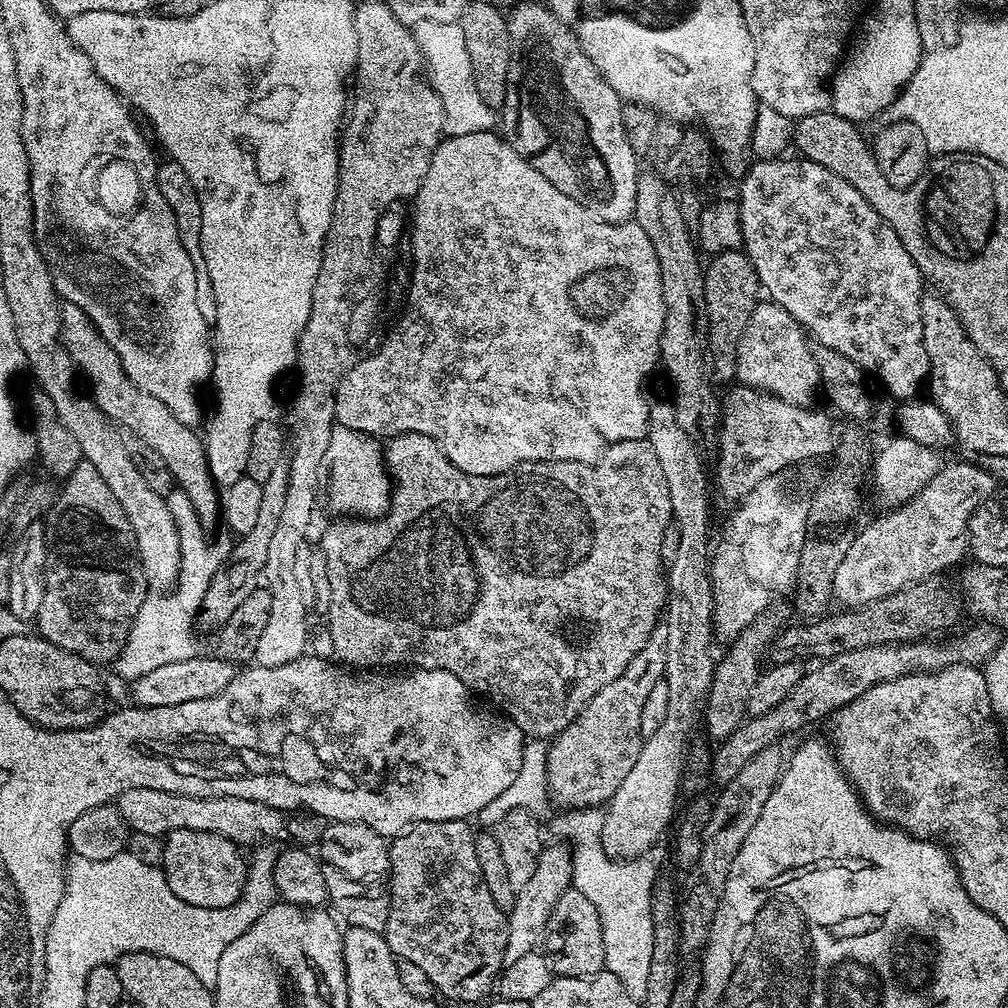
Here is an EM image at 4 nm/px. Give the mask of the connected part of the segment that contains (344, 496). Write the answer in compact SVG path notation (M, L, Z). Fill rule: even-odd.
M333 427L330 434L330 446L326 446L326 454L322 454L322 466L320 467L319 495L322 504L330 511L336 512L340 518L375 518L384 515L392 503L392 478L388 466L384 462L384 448L381 441L375 436L368 436L358 430Z

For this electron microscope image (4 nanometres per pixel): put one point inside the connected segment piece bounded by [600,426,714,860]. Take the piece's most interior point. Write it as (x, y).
(638, 813)

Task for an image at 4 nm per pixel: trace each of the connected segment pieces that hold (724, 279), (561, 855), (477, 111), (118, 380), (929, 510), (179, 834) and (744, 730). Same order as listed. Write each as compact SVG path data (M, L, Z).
M720 250L709 260L712 261L707 261L704 270L704 293L712 372L731 381L736 374L736 351L742 330L746 330L746 322L750 322L750 314L761 299L762 289L758 274L743 250Z
M549 843L540 852L538 870L534 870L530 882L516 892L516 905L507 913L508 941L504 951L504 962L518 962L518 958L537 951L538 945L544 939L544 931L548 925L550 914L554 910L554 902L562 898L564 891L572 882L572 854L567 847Z
M422 21L412 28L412 33L424 60L426 79L442 100L444 132L448 136L461 136L493 131L498 124L498 112L482 102L482 94L478 94L478 86L474 86L470 53L466 51L466 38L459 23Z
M67 302L60 305L60 339L86 384L88 379L88 384L92 387L92 401L102 410L102 414L108 417L113 425L133 432L144 448L156 451L158 458L166 462L179 491L184 492L186 498L190 498L190 506L194 506L201 524L211 526L221 515L220 498L218 485L208 472L208 458L201 433L196 428L188 428L178 422L178 418L174 418L174 414L170 414L170 410L166 410L166 406L162 406L158 398L150 398L146 390L134 386L126 370L122 370L122 362L118 362L114 350L90 322L88 315L78 306Z
M945 463L914 499L885 511L885 516L870 521L855 533L853 545L834 574L835 603L849 609L859 608L917 580L935 577L944 572L943 568L954 567L969 551L968 523L972 512L997 488L992 475L974 463Z
M183 828L169 832L163 841L163 862L160 868L170 890L182 901L202 909L231 908L244 892L248 864L240 854L239 845L232 840L209 831Z
M988 622L977 623L960 636L944 644L917 640L862 647L846 651L821 661L814 669L805 671L803 678L788 692L783 702L768 710L766 714L745 719L735 732L721 741L713 751L710 774L720 784L728 783L740 772L742 767L768 745L779 741L780 737L796 732L804 726L829 717L841 706L849 704L856 697L880 681L892 681L910 672L932 672L948 665L971 664L980 666L987 663L1002 639L1001 629Z

